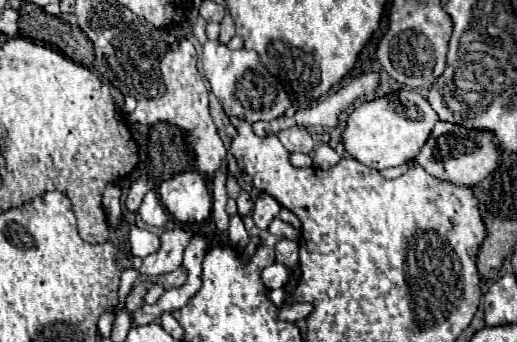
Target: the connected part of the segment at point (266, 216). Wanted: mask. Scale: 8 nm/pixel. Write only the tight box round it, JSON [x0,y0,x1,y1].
[253,194,281,230]

